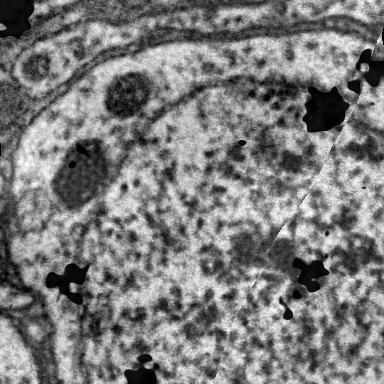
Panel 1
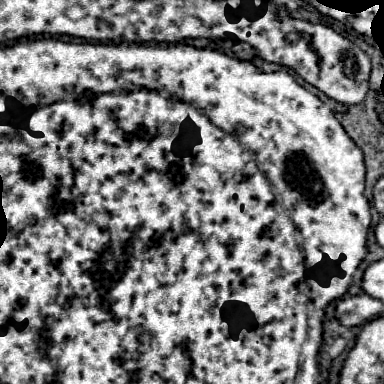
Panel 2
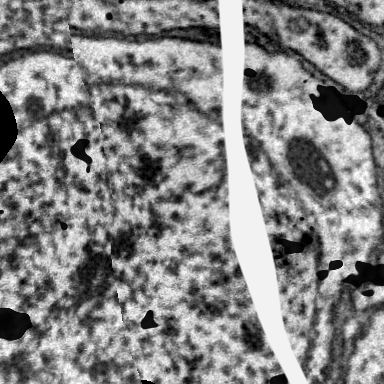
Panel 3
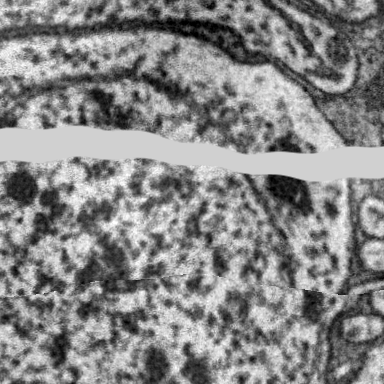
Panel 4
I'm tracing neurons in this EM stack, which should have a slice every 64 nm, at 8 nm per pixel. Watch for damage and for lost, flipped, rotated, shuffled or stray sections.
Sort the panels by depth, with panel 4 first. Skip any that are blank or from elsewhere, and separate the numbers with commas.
4, 2, 3, 1

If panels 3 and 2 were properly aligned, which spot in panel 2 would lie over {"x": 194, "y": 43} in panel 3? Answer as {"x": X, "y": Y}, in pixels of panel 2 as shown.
{"x": 211, "y": 52}

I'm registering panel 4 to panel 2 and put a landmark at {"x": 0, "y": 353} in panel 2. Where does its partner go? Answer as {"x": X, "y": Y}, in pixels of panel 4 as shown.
{"x": 12, "y": 356}

